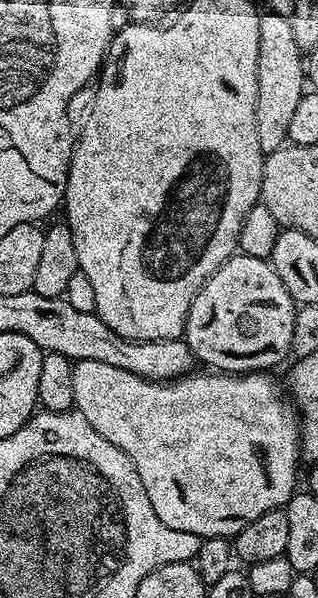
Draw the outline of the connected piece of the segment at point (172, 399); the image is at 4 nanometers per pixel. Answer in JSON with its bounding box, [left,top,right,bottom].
[72,359,302,539]

